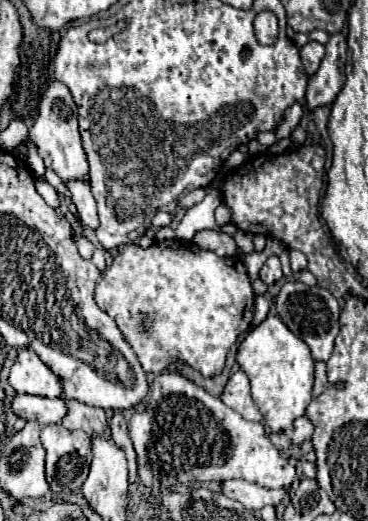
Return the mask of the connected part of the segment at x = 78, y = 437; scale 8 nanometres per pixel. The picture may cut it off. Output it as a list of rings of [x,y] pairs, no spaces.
[[[59,423],[45,425],[41,429],[41,445],[47,451],[45,459],[45,477],[53,493],[67,495],[79,491],[89,473],[91,463],[91,437],[85,431],[69,431]]]

